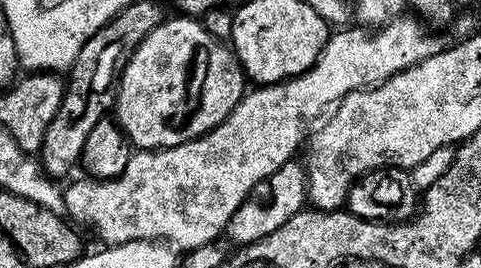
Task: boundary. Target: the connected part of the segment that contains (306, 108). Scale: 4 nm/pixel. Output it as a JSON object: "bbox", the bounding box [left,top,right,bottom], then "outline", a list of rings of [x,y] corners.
{"bbox":[62,16,440,252],"outline":[[[414,16],[396,18],[377,32],[366,33],[354,29],[342,28],[331,33],[325,50],[318,57],[318,63],[298,78],[289,78],[286,82],[271,86],[258,86],[243,94],[234,111],[217,128],[201,138],[167,150],[138,150],[131,153],[128,168],[124,168],[120,176],[109,180],[95,180],[89,176],[76,179],[70,187],[65,187],[62,195],[62,205],[69,221],[79,227],[91,226],[103,238],[103,243],[111,246],[161,240],[179,251],[187,252],[215,241],[219,237],[217,234],[225,231],[236,208],[240,208],[240,204],[249,198],[250,190],[295,157],[294,149],[297,146],[299,149],[304,142],[302,129],[306,122],[302,118],[321,119],[353,90],[378,86],[394,74],[432,57],[440,49],[439,43],[426,39],[427,31],[423,23]]]}

